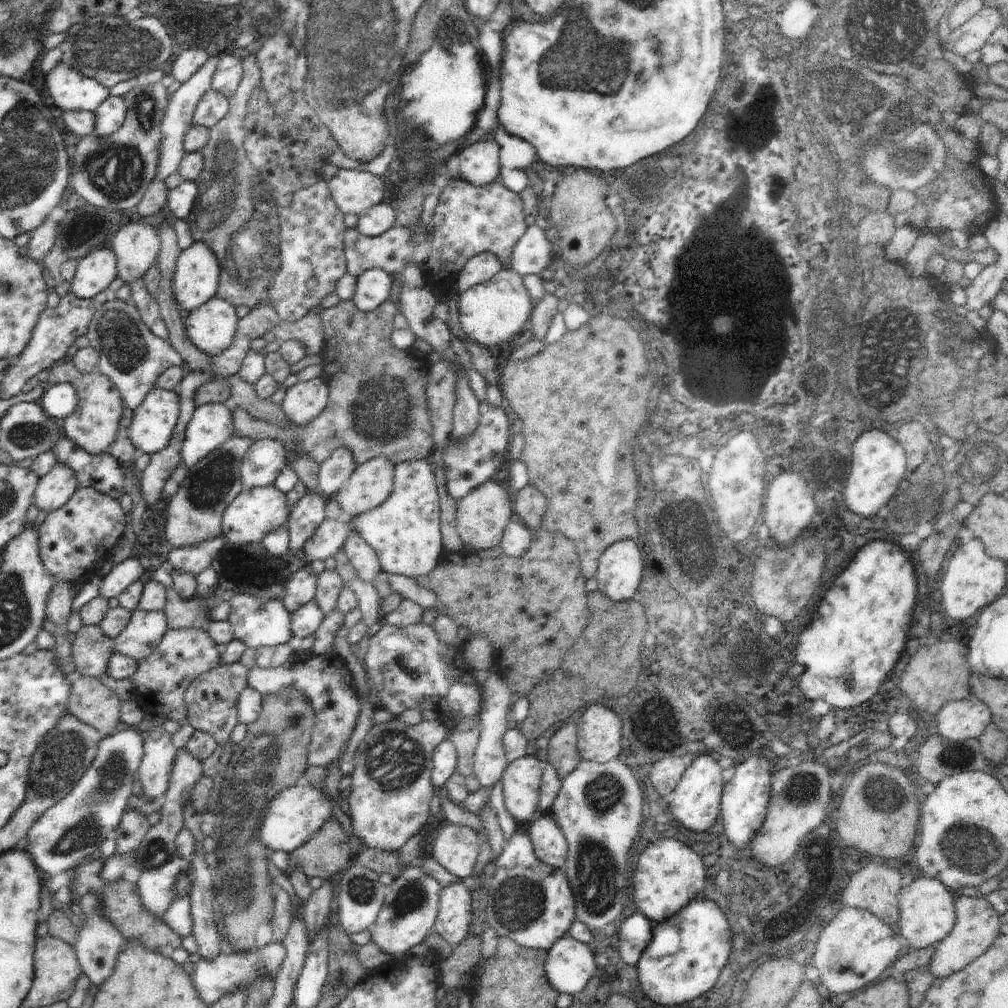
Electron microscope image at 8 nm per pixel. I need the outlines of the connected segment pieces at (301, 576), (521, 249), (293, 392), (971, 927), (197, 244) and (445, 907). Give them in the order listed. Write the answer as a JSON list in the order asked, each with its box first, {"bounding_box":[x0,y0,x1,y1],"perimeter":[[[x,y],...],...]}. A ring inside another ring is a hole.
[{"bounding_box":[283,564,318,613],"perimeter":[[[311,564],[301,567],[291,576],[283,598],[285,607],[291,613],[315,598],[318,577]]]},{"bounding_box":[510,225,555,277],"perimeter":[[[530,225],[520,237],[511,254],[510,266],[521,277],[526,274],[538,274],[552,262],[555,245],[551,243],[545,230],[538,225]]]},{"bounding_box":[282,376,329,425],"perimeter":[[[324,376],[298,381],[286,391],[282,410],[296,425],[312,422],[328,404],[329,385]]]},{"bounding_box":[928,895,1000,979],"perimeter":[[[960,895],[955,901],[956,920],[954,928],[946,938],[943,938],[937,945],[935,955],[932,957],[928,970],[936,979],[946,978],[950,974],[966,968],[972,964],[981,954],[984,954],[1000,934],[1000,918],[996,909],[985,899],[980,897],[967,897]]]},{"bounding_box":[173,241,222,313],"perimeter":[[[194,241],[178,257],[173,291],[180,308],[189,313],[216,296],[222,263],[204,241]]]},{"bounding_box":[432,883,473,948],"perimeter":[[[454,883],[443,887],[441,890],[439,909],[432,931],[436,931],[453,948],[457,947],[458,943],[464,940],[470,928],[473,917],[473,893],[473,891],[466,889],[462,883]]]}]

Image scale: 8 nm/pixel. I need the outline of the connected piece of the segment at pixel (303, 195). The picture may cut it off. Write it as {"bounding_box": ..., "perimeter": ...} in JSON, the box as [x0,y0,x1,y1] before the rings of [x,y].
{"bounding_box":[263,180,347,322],"perimeter":[[[326,180],[317,182],[309,187],[300,189],[293,194],[293,199],[288,206],[279,207],[279,257],[281,260],[279,269],[274,275],[270,286],[263,296],[269,300],[282,321],[296,322],[306,316],[314,307],[322,304],[322,300],[330,293],[334,293],[339,278],[347,273],[346,259],[344,258],[344,224],[345,214],[331,197]]]}

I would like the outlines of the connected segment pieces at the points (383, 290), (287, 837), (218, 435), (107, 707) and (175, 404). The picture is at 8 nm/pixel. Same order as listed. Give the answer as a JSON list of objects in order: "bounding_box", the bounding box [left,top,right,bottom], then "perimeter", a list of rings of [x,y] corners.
[{"bounding_box":[353,267,393,313],"perimeter":[[[372,267],[357,277],[353,303],[365,313],[376,310],[390,296],[392,284],[393,278],[388,271]]]},{"bounding_box":[258,785,334,853],"perimeter":[[[294,785],[279,792],[269,804],[258,839],[269,852],[284,850],[291,853],[308,842],[330,819],[332,819],[332,799],[334,793],[323,792],[320,787]]]},{"bounding_box":[180,403,232,469],"perimeter":[[[225,403],[200,405],[186,427],[180,451],[180,465],[191,469],[232,435],[232,411]]]},{"bounding_box":[67,675,120,737],"perimeter":[[[78,675],[68,697],[67,712],[107,737],[120,722],[120,706],[116,693],[96,677]]]},{"bounding_box":[129,388,179,455],"perimeter":[[[154,388],[133,410],[129,437],[137,454],[153,455],[166,448],[179,417],[179,402],[177,390]]]}]

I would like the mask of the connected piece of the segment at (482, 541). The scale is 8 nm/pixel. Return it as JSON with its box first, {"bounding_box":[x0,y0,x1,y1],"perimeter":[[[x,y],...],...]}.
{"bounding_box":[455,481,515,552],"perimeter":[[[486,481],[484,484],[472,489],[464,498],[457,501],[455,510],[456,528],[461,541],[465,546],[474,548],[477,552],[488,550],[501,543],[504,529],[515,515],[508,492],[497,481]]]}

